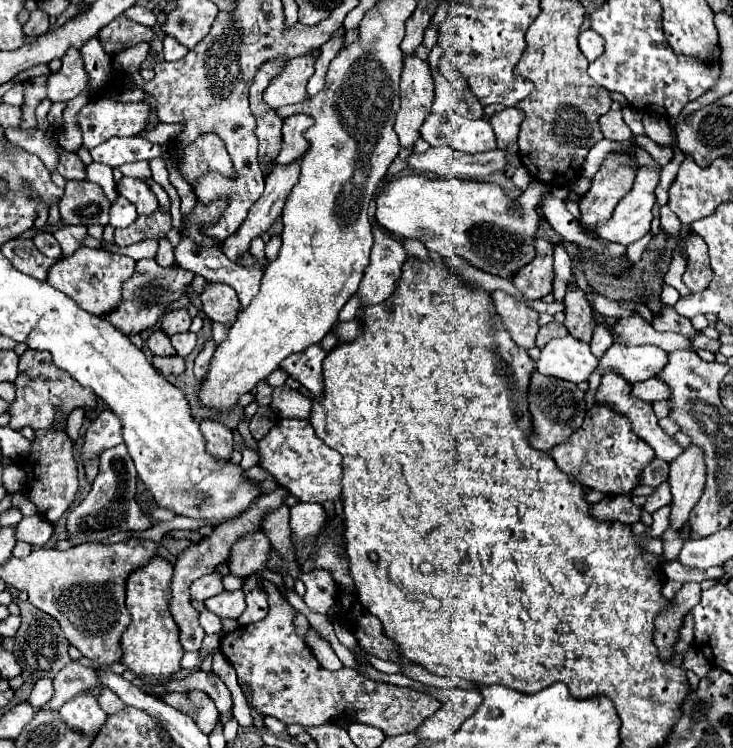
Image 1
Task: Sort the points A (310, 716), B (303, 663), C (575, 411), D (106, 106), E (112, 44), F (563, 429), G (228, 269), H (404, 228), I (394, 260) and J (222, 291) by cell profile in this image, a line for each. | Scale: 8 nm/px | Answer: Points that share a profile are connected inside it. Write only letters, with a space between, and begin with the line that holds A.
A B
C F
D
E
G
H
I
J

